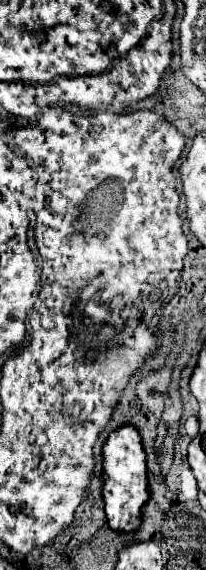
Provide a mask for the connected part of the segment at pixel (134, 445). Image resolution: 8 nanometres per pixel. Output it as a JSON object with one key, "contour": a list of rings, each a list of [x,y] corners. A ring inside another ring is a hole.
{"contour":[[[132,422],[110,432],[102,446],[102,498],[106,504],[106,518],[112,530],[132,532],[140,524],[140,508],[148,500],[148,478],[146,478],[146,456],[142,440]]]}

